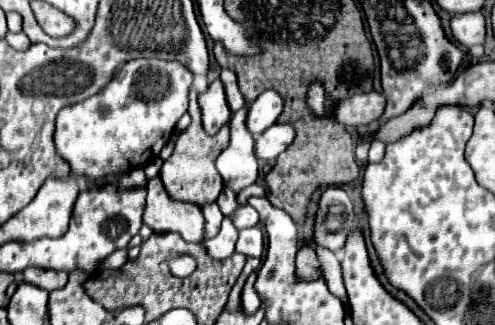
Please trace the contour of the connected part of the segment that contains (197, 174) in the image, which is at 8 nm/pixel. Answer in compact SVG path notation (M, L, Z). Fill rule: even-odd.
M191 88L191 94L189 94L189 114L191 114L191 124L185 132L181 132L181 136L179 136L175 148L173 148L171 160L163 162L159 178L163 180L163 186L165 186L165 190L169 192L171 198L203 206L207 202L215 202L221 188L223 188L223 178L215 170L215 158L219 156L219 152L223 152L223 148L227 148L229 132L227 132L227 126L223 126L215 136L207 136L203 132L197 94L195 94L193 88Z

